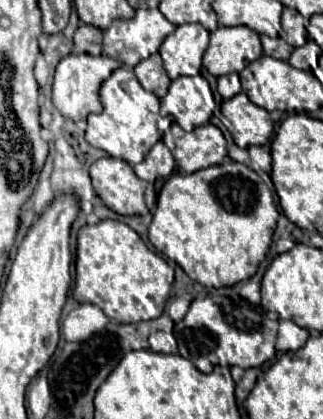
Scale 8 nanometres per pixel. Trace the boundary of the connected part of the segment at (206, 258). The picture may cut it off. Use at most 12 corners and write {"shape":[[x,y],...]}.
{"shape":[[226,158],[172,174],[150,244],[194,282],[256,274],[270,188]]}

